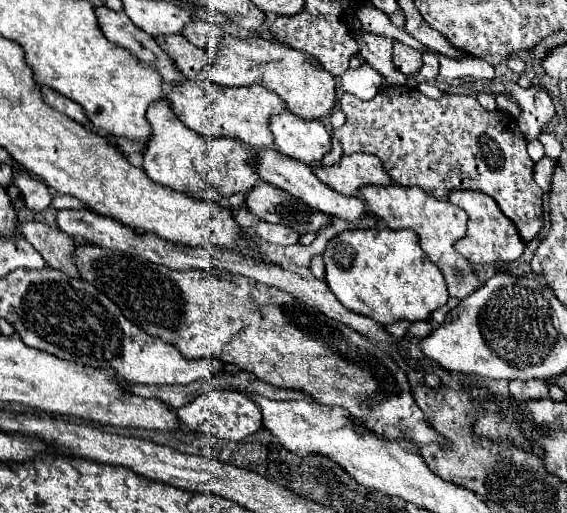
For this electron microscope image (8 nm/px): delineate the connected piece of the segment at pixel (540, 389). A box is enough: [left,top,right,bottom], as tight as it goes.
[509,379,549,401]

